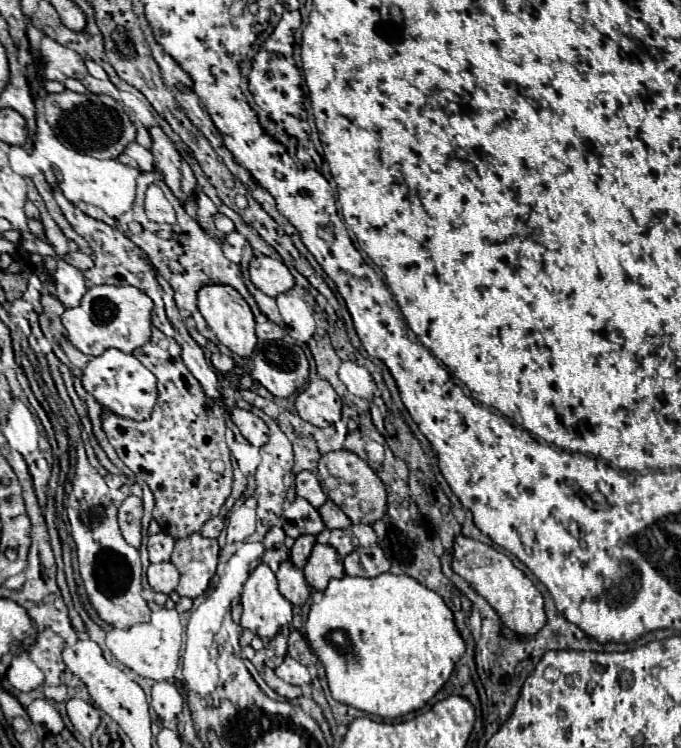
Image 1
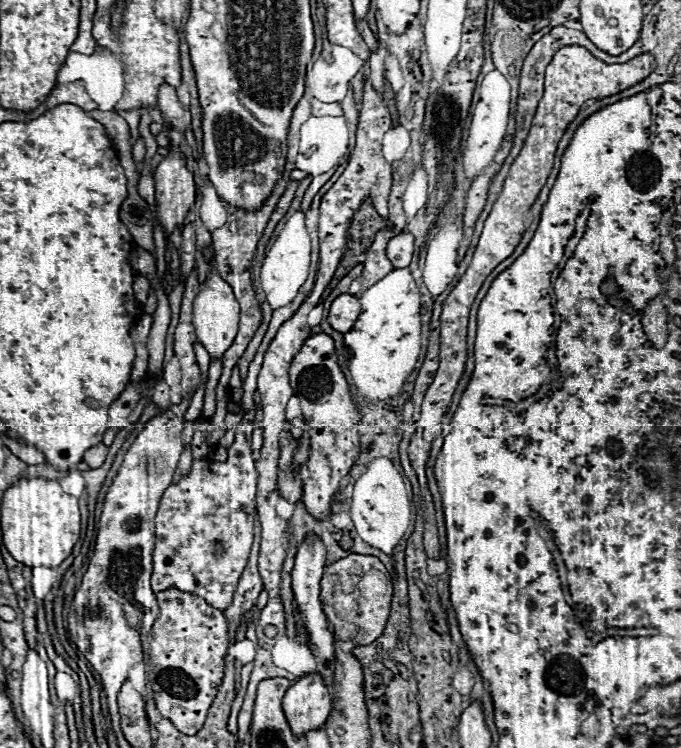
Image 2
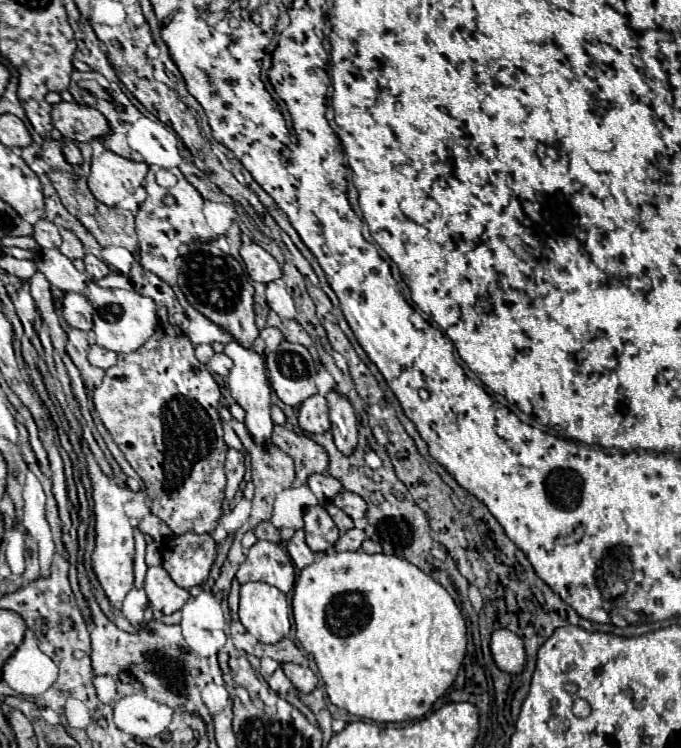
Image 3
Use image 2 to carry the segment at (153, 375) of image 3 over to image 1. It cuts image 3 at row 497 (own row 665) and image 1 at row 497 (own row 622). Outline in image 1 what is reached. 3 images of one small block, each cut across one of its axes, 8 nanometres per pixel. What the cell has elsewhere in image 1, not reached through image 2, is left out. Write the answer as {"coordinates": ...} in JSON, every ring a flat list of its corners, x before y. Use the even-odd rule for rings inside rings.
{"coordinates":[[152,328,152,340,142,348,132,352,158,380,158,400,146,422,136,422,132,418,122,418,114,412,102,412,102,430,108,442,114,446,120,460,148,484,154,494,154,520,160,524,162,532,172,538,186,538,188,534,200,532,204,522,218,516,226,498,232,490,232,464,230,450,226,446,226,422,224,422,224,398,208,398,200,382,190,374,180,358,180,346,174,338,168,338,158,328]]}

